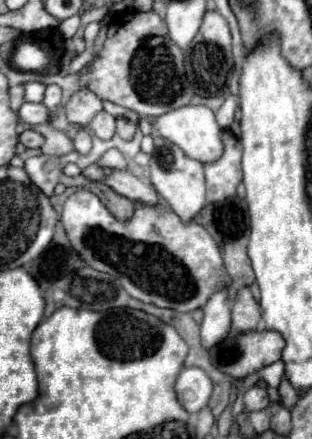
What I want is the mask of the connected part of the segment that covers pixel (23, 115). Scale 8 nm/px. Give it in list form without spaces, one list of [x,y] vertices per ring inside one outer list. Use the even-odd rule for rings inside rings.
[[[26,102],[18,110],[18,118],[24,124],[44,124],[44,122],[48,122],[48,110],[44,110],[42,104]]]

